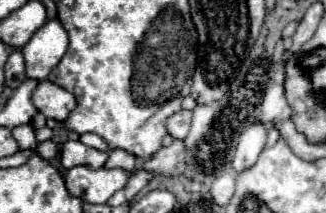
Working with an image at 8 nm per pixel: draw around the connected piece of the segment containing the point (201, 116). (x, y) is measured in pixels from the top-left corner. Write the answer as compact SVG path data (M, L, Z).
M197 105L197 107L195 107L191 131L189 131L189 135L185 137L185 141L183 141L183 143L187 145L187 149L191 149L191 147L205 135L205 131L209 129L213 117L215 117L215 105Z

